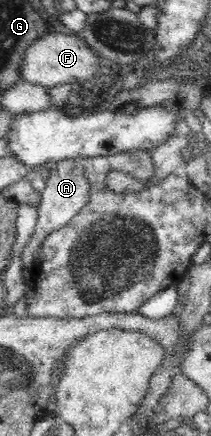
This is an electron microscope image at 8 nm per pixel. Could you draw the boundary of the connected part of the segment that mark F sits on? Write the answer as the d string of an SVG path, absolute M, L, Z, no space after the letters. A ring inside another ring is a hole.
M49 31L29 48L22 62L20 77L28 82L52 89L57 85L89 81L99 73L99 62L102 58L93 52L88 43L77 34L68 35Z

